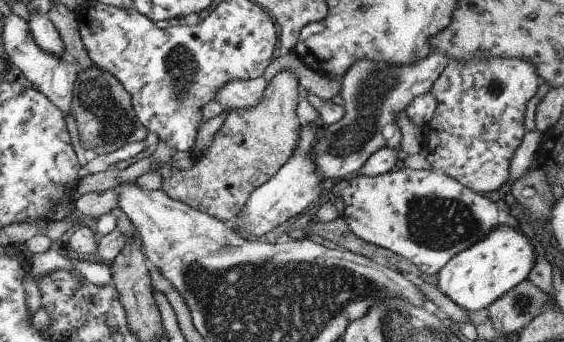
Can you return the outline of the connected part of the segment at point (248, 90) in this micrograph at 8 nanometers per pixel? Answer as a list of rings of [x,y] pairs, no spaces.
[[[261,76],[251,80],[231,80],[217,90],[216,101],[228,110],[253,108],[261,102],[266,80]]]

